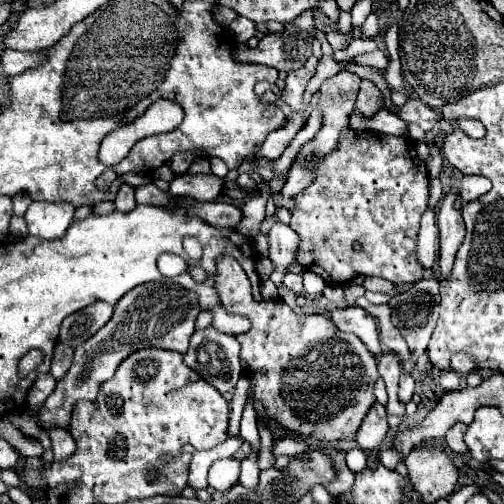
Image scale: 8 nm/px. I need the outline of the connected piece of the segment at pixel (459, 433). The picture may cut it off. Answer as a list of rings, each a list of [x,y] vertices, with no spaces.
[[[456,423],[453,425],[451,429],[449,429],[446,433],[446,443],[448,443],[448,447],[454,451],[454,453],[466,453],[468,451],[468,447],[466,447],[466,443],[464,443],[464,433],[466,433],[467,425],[463,423]]]

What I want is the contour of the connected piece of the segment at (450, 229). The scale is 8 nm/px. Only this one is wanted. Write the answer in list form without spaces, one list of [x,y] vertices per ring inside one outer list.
[[[448,191],[442,199],[442,207],[438,213],[438,229],[440,229],[440,275],[446,277],[452,269],[456,251],[464,239],[464,221],[460,211],[454,207],[458,201],[458,191]]]

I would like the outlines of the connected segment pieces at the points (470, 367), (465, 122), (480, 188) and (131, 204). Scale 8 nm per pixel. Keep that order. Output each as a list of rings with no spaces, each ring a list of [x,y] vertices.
[[[458,353],[452,357],[452,371],[460,373],[460,375],[468,375],[468,373],[476,371],[476,361],[470,355]]]
[[[460,119],[456,121],[456,125],[460,125],[460,129],[464,129],[464,133],[468,133],[468,137],[474,137],[474,139],[480,139],[484,137],[484,125],[480,125],[480,121],[476,119]]]
[[[464,175],[460,179],[460,197],[464,199],[464,203],[478,199],[480,195],[490,191],[490,181],[486,177],[480,175]]]
[[[124,183],[124,185],[120,187],[120,191],[118,191],[118,195],[116,195],[114,205],[116,205],[116,209],[118,209],[118,211],[122,211],[122,213],[132,211],[132,209],[136,207],[136,199],[134,199],[134,187]]]

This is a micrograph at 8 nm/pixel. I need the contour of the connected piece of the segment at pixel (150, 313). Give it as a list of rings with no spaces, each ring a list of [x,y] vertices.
[[[154,281],[130,289],[116,303],[114,315],[108,321],[108,325],[104,325],[104,329],[100,329],[80,349],[74,351],[72,367],[62,379],[58,379],[56,389],[36,413],[38,425],[44,431],[52,429],[52,425],[60,425],[62,429],[68,429],[76,401],[80,399],[94,401],[100,385],[108,381],[114,375],[116,367],[136,349],[160,347],[160,349],[174,349],[178,353],[186,353],[190,345],[190,337],[196,331],[194,323],[198,313],[200,313],[200,303],[196,293],[184,289],[182,285],[170,281]]]

